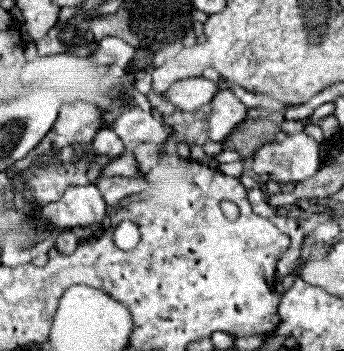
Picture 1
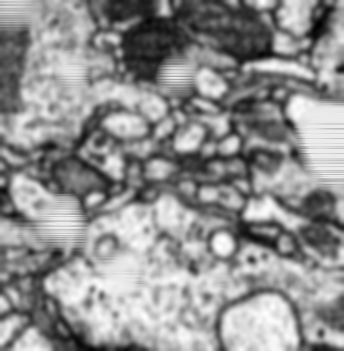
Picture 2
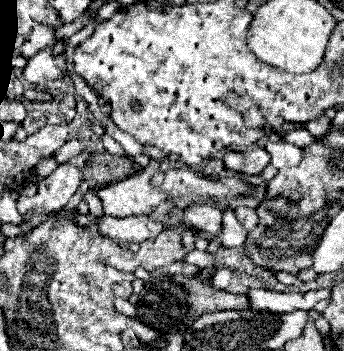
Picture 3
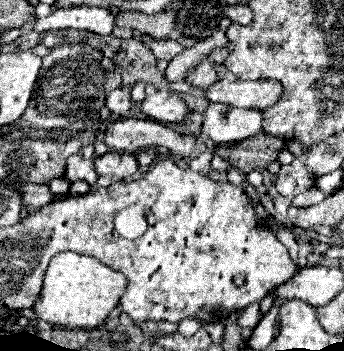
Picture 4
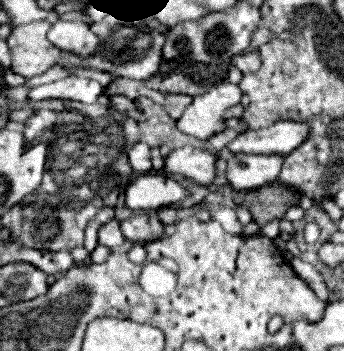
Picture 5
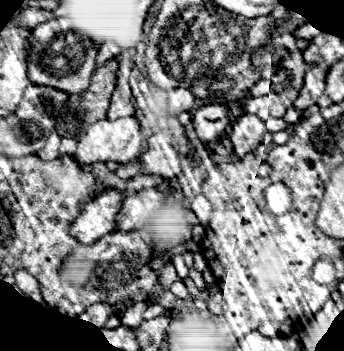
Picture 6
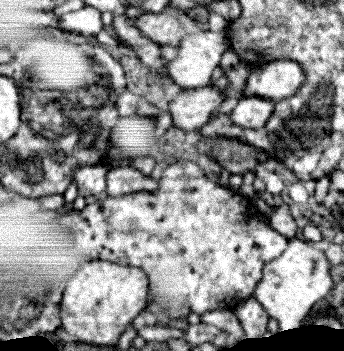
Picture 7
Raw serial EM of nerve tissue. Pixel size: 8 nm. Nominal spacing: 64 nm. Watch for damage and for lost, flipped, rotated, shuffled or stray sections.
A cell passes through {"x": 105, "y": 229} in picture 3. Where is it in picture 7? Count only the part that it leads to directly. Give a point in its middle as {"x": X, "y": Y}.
{"x": 277, "y": 80}

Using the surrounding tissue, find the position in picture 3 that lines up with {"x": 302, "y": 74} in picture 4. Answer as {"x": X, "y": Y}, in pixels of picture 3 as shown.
{"x": 71, "y": 275}

